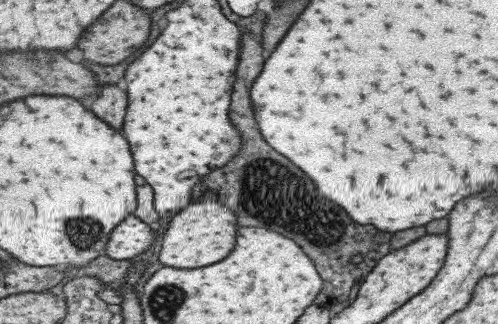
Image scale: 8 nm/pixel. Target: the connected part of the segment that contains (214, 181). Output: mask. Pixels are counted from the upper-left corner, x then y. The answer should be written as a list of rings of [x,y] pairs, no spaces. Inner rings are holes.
[[[245,35],[243,43],[245,45],[241,69],[237,71],[237,83],[233,91],[233,121],[243,131],[245,141],[251,141],[253,147],[249,147],[247,143],[247,147],[243,147],[243,153],[237,155],[233,163],[229,163],[223,169],[212,171],[203,181],[209,189],[219,195],[219,199],[223,199],[225,205],[229,203],[229,207],[237,211],[237,217],[241,219],[239,223],[243,227],[247,221],[247,227],[269,227],[273,231],[289,235],[291,239],[297,239],[297,243],[305,247],[305,255],[309,255],[313,263],[317,263],[321,279],[325,279],[325,287],[317,301],[321,305],[327,299],[331,303],[341,303],[349,297],[353,281],[364,281],[377,261],[382,259],[385,253],[389,253],[391,235],[375,231],[371,225],[353,225],[353,221],[347,219],[341,207],[337,207],[337,211],[325,211],[327,205],[321,205],[321,193],[315,191],[315,183],[293,161],[277,153],[263,139],[259,123],[255,119],[251,87],[265,67],[265,49],[251,35]],[[353,255],[361,255],[361,261],[351,267],[349,259]]]

